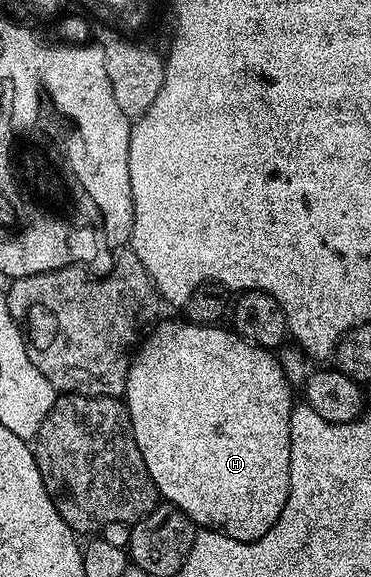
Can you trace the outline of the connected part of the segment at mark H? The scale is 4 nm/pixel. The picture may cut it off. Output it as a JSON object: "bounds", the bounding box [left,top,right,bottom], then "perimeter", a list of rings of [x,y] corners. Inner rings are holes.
{"bounds":[124,319,292,543],"perimeter":[[[174,319],[168,320],[167,323],[159,322],[137,344],[136,350],[133,352],[130,368],[126,374],[124,402],[132,421],[136,445],[144,457],[144,465],[156,485],[159,496],[165,502],[173,503],[175,507],[180,508],[199,528],[207,531],[218,531],[236,543],[251,543],[264,537],[264,533],[268,533],[268,529],[272,529],[272,525],[276,525],[276,521],[286,504],[287,451],[290,445],[290,412],[292,410],[290,383],[286,380],[281,365],[274,360],[275,352],[273,350],[257,347],[255,343],[250,343],[247,339],[242,338],[237,331],[233,329],[225,331],[222,325],[181,322],[177,323]]]}

